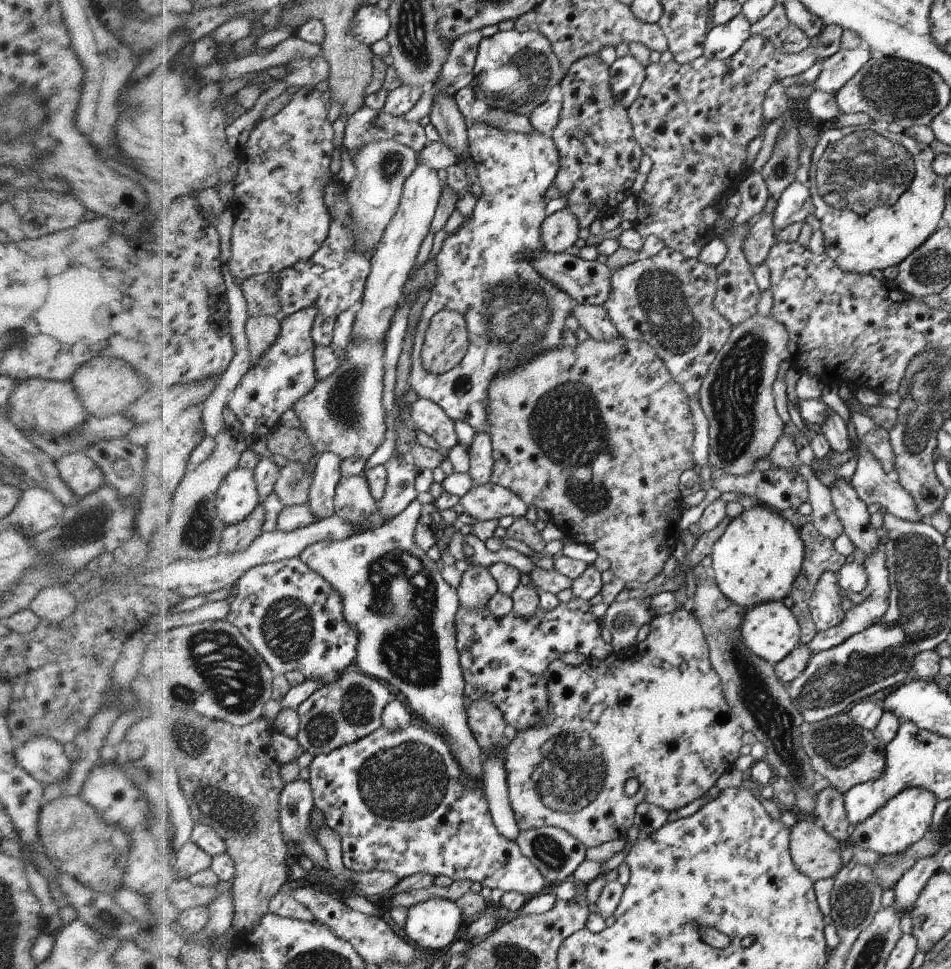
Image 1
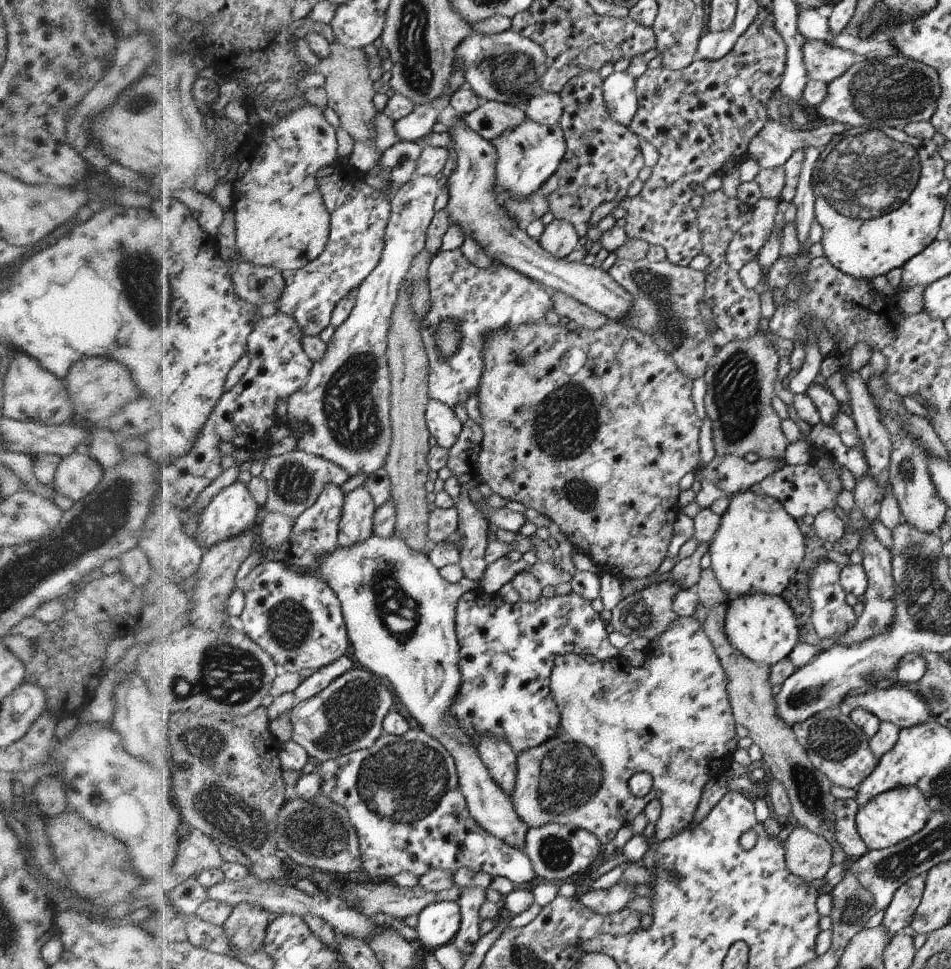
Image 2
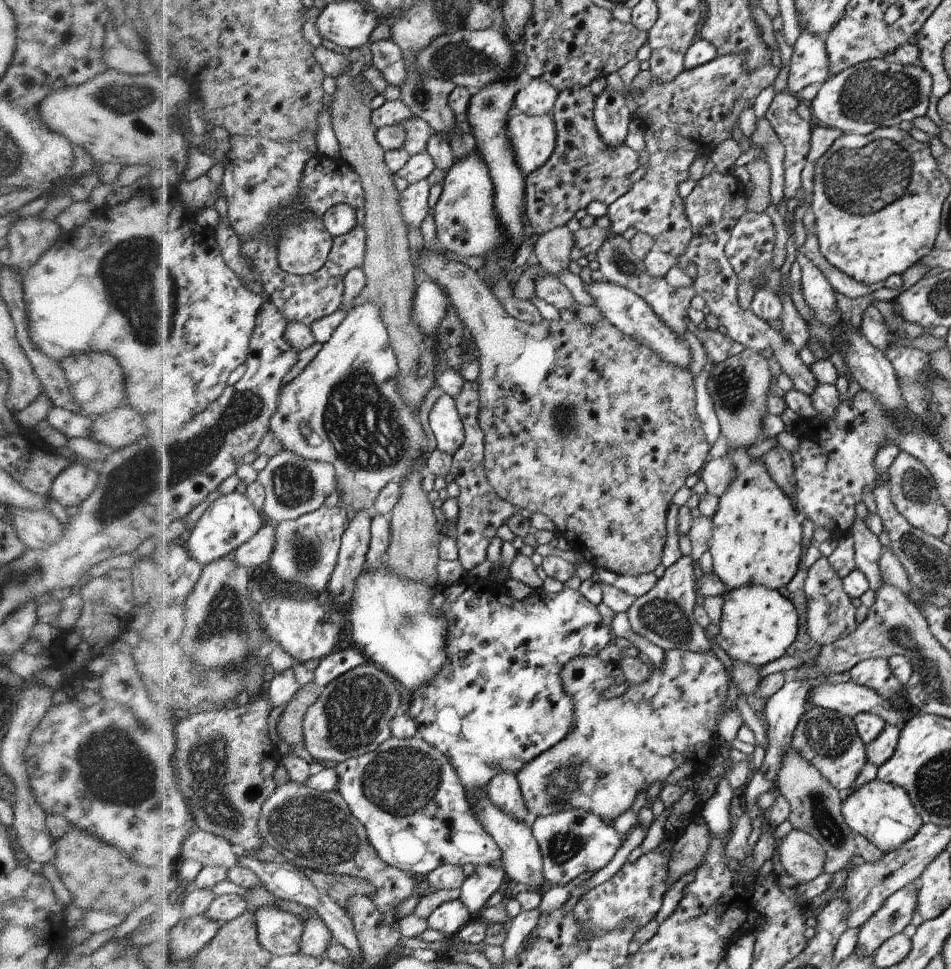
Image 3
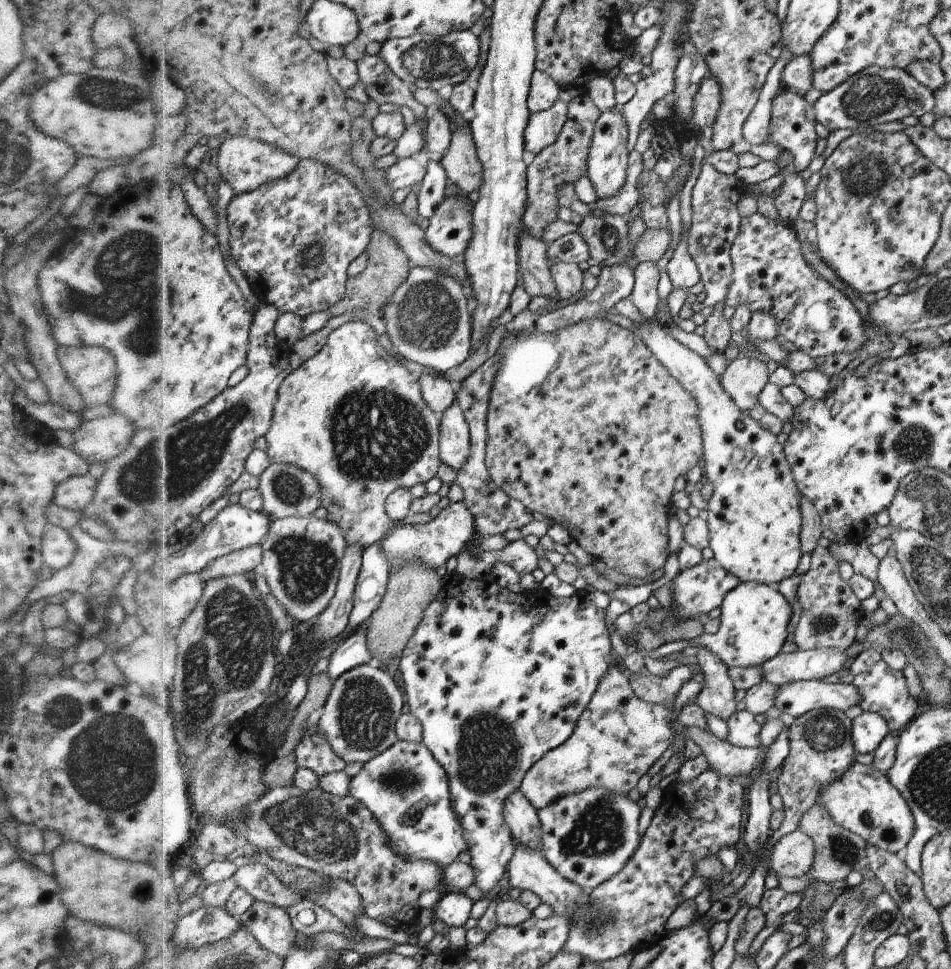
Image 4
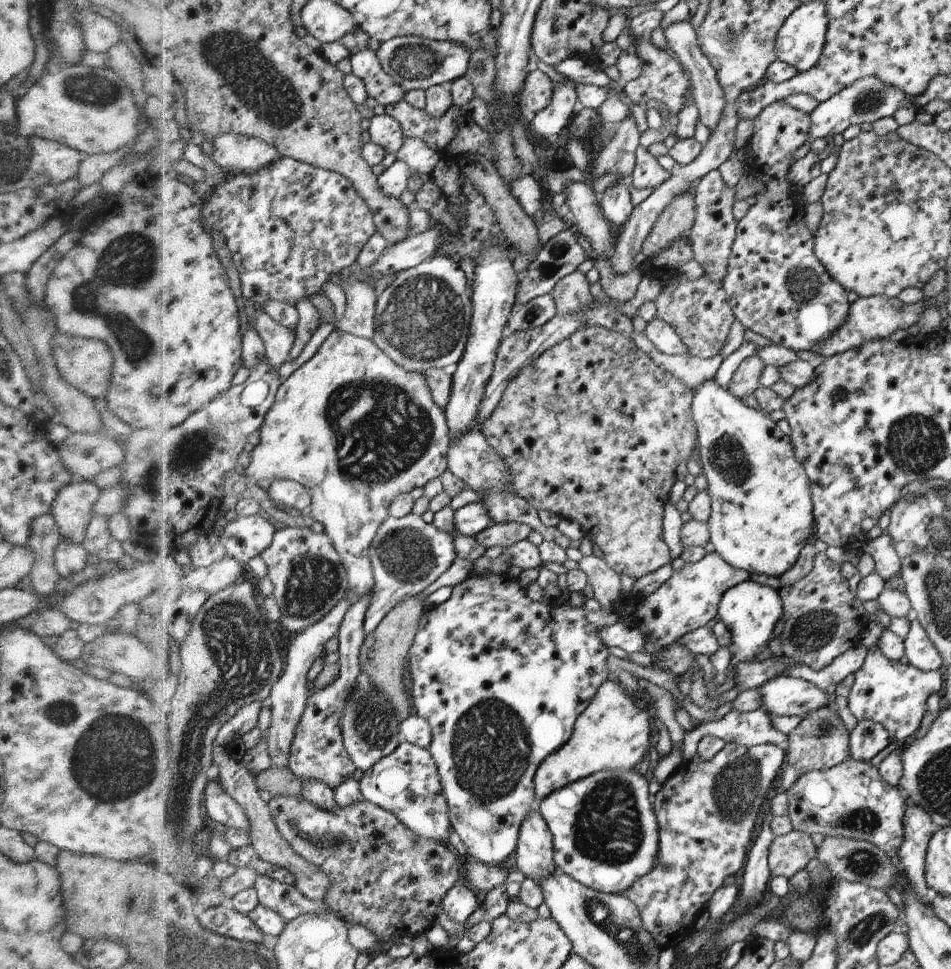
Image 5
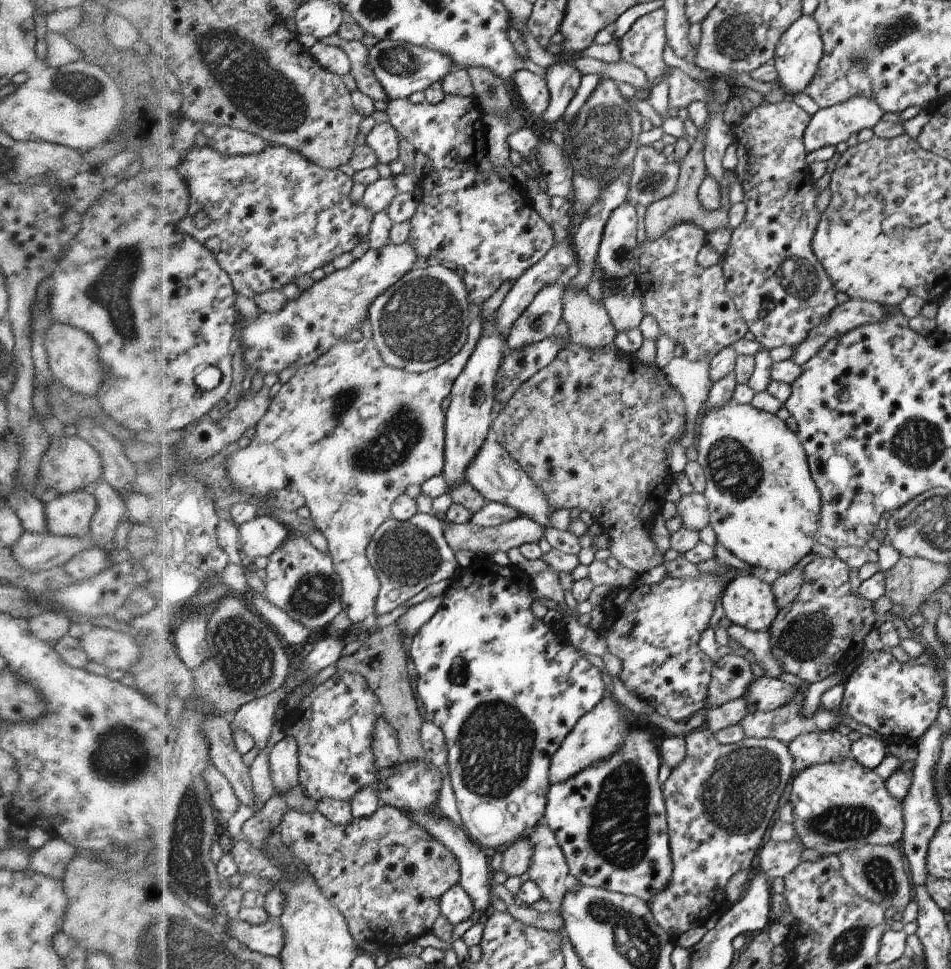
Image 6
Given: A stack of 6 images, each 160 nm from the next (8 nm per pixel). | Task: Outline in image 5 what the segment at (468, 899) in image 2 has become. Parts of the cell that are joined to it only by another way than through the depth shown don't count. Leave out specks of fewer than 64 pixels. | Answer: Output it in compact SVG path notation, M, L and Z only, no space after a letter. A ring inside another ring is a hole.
M472 574L464 582L453 586L450 598L438 606L424 610L417 631L408 651L408 666L412 673L412 704L416 714L431 724L432 742L429 751L440 770L444 795L449 805L449 816L453 830L456 831L467 850L467 858L487 865L500 865L517 850L521 824L529 818L529 812L537 808L536 774L538 767L548 756L554 754L572 736L575 720L586 710L590 701L596 698L602 683L608 678L606 656L608 650L602 646L596 626L586 620L586 610L570 607L563 600L558 602L532 602L525 590L516 590L512 580L506 574Z

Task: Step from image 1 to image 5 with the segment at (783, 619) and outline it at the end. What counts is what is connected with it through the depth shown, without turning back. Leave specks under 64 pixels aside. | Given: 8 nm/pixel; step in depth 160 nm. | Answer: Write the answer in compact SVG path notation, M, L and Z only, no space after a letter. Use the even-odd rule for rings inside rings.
M750 578L725 592L721 600L721 611L718 614L731 632L734 641L732 646L727 647L734 653L730 666L755 660L756 653L770 640L776 622L781 619L783 612L783 600L779 589L761 585L751 581ZM616 623L611 626L598 627L600 638L607 645L618 646L625 650L627 654L638 655L644 652L645 638L638 629L633 629L624 623Z

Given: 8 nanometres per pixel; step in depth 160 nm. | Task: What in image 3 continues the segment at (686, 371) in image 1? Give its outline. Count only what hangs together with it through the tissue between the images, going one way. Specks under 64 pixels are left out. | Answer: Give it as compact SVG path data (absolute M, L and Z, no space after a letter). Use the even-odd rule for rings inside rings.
M612 231L608 234L608 240L598 248L598 252L595 254L600 265L599 270L604 275L603 279L605 281L621 285L623 288L629 289L648 302L652 306L653 312L670 329L677 333L678 338L682 339L682 336L687 331L688 309L690 309L691 301L696 295L696 290L692 285L674 288L664 277L658 278L658 276L653 276L649 272L649 269L646 268L645 262L642 259L638 259L636 254L632 252L630 241L627 241L623 236L614 234Z

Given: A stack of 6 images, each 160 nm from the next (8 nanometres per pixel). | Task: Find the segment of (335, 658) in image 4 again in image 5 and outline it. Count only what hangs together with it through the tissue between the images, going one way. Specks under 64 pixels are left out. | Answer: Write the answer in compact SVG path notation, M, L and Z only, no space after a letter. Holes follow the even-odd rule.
M476 500L454 511L455 533L469 537L487 529L492 523L487 506ZM413 512L404 518L390 516L382 524L370 547L373 567L377 576L377 587L367 612L365 627L367 633L373 633L383 620L400 603L416 597L428 588L455 561L453 535L438 530L432 523L426 523L420 515Z

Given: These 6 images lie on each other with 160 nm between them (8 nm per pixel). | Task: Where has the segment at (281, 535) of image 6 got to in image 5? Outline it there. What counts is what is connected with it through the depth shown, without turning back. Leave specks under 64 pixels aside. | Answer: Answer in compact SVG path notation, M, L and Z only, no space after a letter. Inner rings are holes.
M239 514L236 520L228 523L222 539L229 556L247 564L252 558L260 556L260 554L266 552L272 546L278 531L276 526L268 518L264 518L264 516Z

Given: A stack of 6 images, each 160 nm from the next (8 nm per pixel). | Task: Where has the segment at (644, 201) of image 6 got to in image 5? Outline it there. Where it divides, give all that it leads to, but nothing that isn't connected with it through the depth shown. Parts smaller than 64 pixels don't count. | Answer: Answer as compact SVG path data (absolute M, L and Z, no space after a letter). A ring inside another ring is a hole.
M639 145L635 152L635 167L629 183L632 183L638 190L642 190L642 188L654 190L671 176L670 171L658 164L658 160L654 158L654 154L648 148Z

